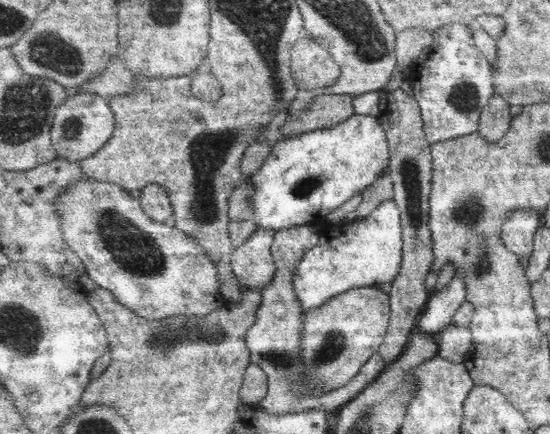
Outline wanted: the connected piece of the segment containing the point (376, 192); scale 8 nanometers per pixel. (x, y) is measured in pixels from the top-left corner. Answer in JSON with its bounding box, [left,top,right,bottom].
[343,173,394,223]

